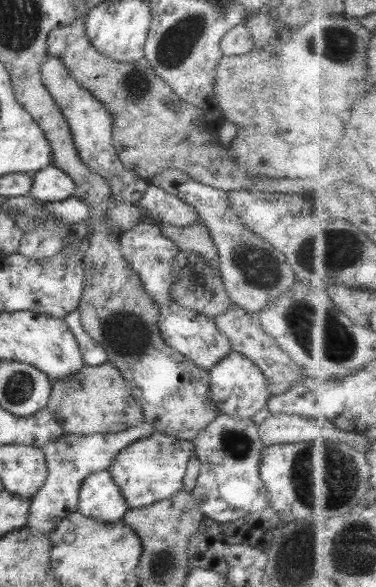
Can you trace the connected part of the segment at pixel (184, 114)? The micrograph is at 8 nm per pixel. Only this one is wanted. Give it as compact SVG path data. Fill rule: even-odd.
M80 16L68 26L50 31L47 38L47 54L52 58L59 58L72 78L82 88L90 91L90 94L108 109L113 120L112 142L126 169L149 181L158 174L162 174L163 170L173 168L189 174L190 178L202 185L228 192L246 190L252 182L257 182L256 176L250 175L230 151L227 151L220 143L210 143L208 139L205 139L205 133L200 125L203 122L201 109L180 99L171 86L145 62L121 63L98 52L86 36L85 20L86 17Z

